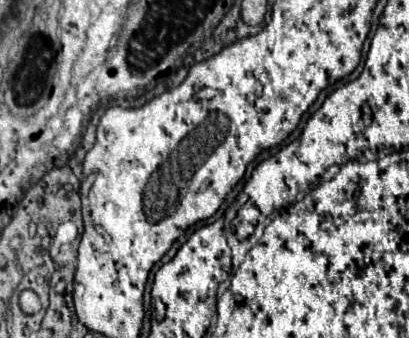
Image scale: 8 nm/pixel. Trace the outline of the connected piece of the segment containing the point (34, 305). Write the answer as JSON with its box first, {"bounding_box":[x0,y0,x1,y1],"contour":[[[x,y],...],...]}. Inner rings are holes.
{"bounding_box":[20,289,40,315],"contour":[[[24,289],[20,293],[20,309],[30,315],[30,313],[38,313],[40,311],[40,299],[32,289]]]}

